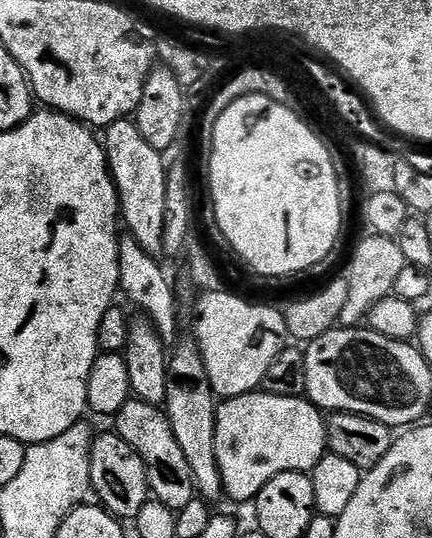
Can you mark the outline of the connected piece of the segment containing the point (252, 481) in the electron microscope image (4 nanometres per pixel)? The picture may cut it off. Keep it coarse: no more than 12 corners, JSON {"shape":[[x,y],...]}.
{"shape":[[265,389],[221,400],[225,498],[313,472],[328,423],[305,397]]}

